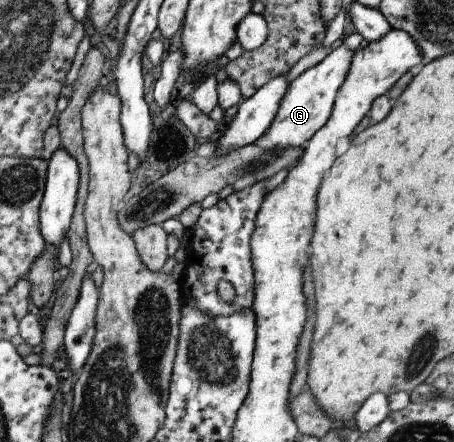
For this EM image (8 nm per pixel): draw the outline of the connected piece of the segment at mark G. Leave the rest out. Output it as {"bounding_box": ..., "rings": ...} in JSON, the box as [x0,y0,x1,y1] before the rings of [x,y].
{"bounding_box":[253,45,354,150],"rings":[[[342,45],[331,50],[318,64],[308,67],[292,80],[280,99],[274,120],[270,126],[253,142],[262,150],[284,150],[300,147],[328,120],[335,92],[347,75],[354,51]]]}

